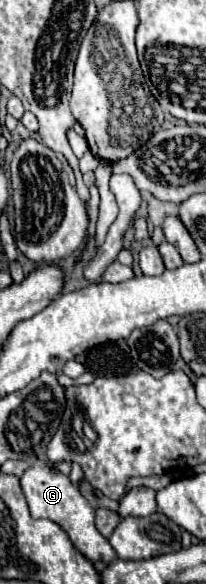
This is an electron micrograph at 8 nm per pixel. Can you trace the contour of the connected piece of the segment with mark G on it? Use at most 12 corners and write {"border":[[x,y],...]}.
{"border":[[37,460],[21,476],[33,518],[59,524],[91,562],[115,550],[73,482]]}

